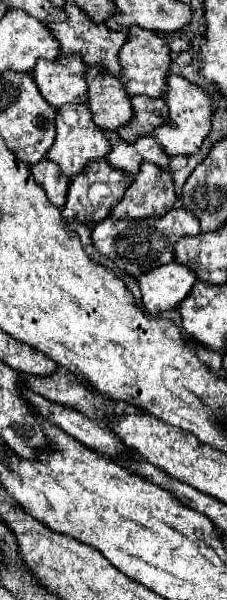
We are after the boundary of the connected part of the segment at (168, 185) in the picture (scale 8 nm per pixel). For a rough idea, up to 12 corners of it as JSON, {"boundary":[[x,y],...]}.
{"boundary":[[143,163],[113,219],[145,219],[171,211],[171,171]]}

